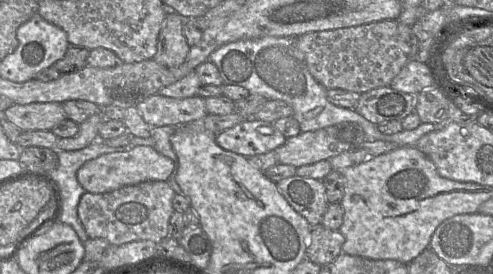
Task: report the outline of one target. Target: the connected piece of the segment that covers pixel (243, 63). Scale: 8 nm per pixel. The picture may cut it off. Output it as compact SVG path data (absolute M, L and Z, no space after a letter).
M267 36L231 42L211 53L209 60L217 66L225 84L241 86L251 94L289 104L301 132L316 131L333 125L358 125L364 131L367 142L387 141L398 146L415 146L422 136L443 127L444 124L421 123L416 129L386 135L379 131L378 125L368 121L354 109L332 104L327 98L327 89L311 75L303 53L297 49L296 38Z

